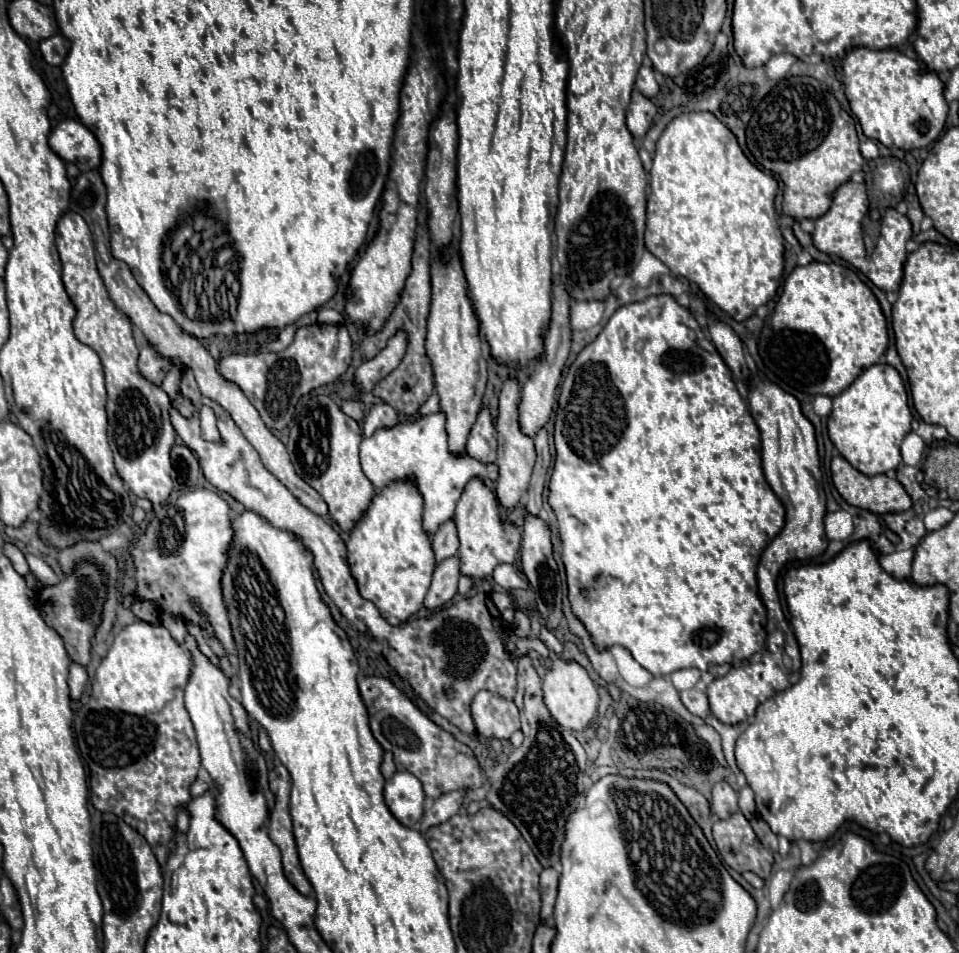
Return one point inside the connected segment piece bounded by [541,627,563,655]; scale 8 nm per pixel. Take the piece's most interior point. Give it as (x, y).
(547, 637)

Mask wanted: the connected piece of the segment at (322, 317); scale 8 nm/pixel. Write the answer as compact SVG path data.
M321 307L317 311L319 315L319 323L331 323L331 325L337 325L337 323L343 323L343 315L333 311L333 309L327 309L327 307Z

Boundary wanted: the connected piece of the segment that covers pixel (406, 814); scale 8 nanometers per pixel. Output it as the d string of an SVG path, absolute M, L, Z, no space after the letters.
M395 771L391 779L385 781L385 803L389 811L411 829L419 829L423 817L425 793L421 781L409 771Z

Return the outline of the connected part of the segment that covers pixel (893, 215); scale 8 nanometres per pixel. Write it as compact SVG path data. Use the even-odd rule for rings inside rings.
M843 183L825 215L815 219L813 243L819 251L837 255L857 267L883 291L897 291L897 279L903 279L903 263L907 259L907 241L911 239L911 221L895 209L889 209L877 223L869 221L869 199L865 183Z

